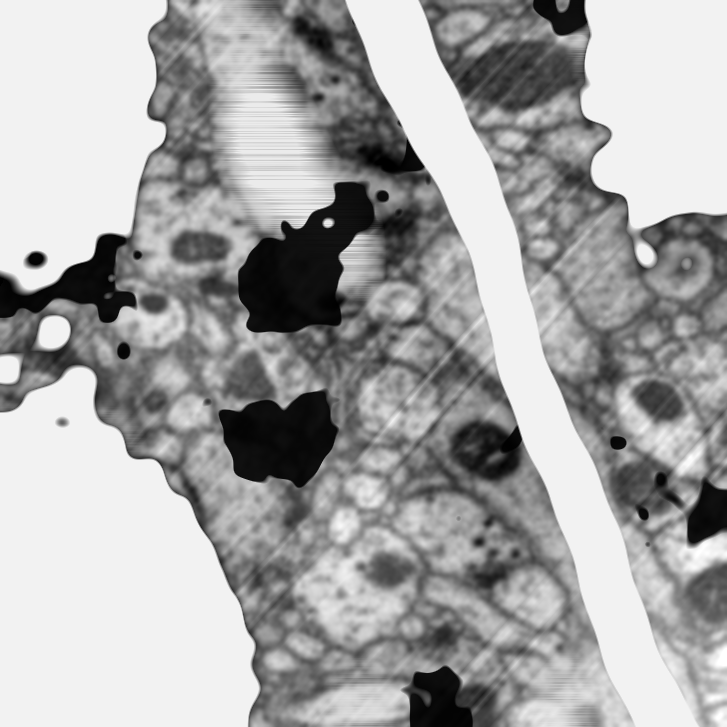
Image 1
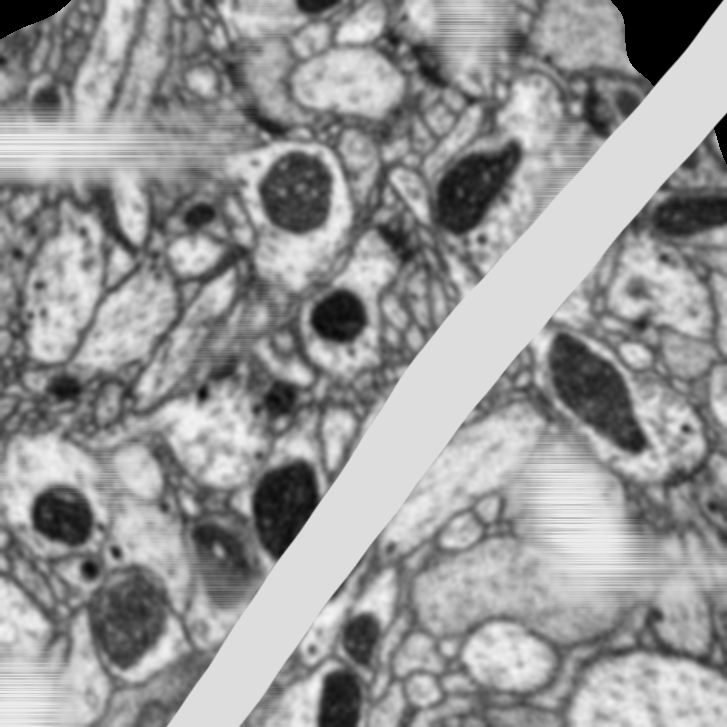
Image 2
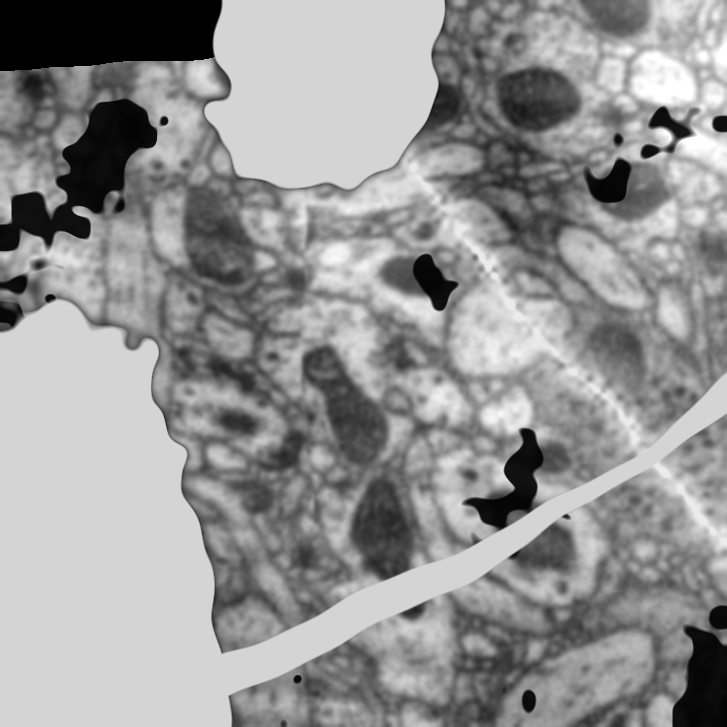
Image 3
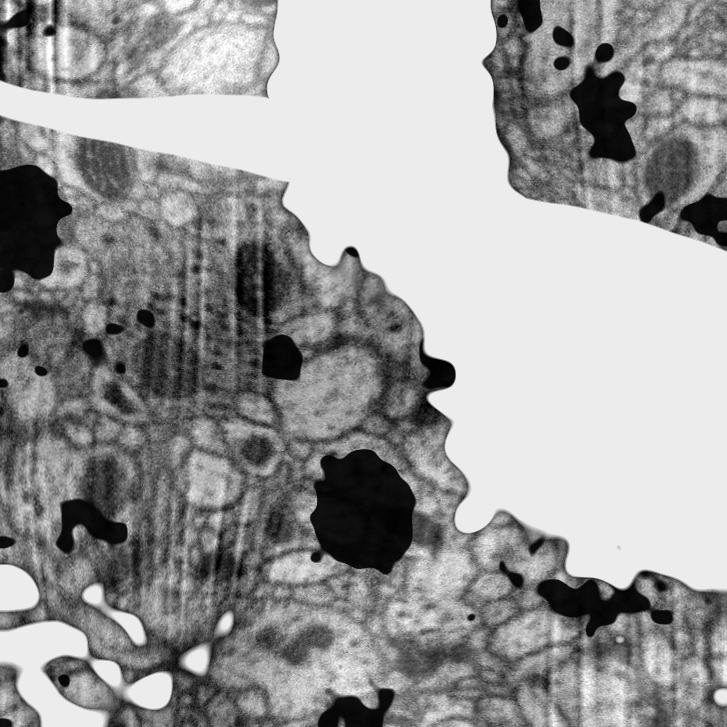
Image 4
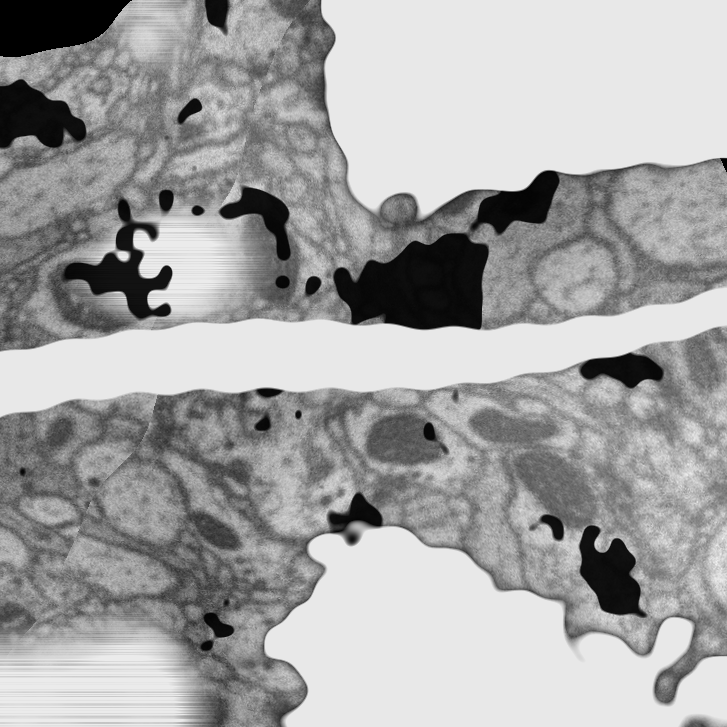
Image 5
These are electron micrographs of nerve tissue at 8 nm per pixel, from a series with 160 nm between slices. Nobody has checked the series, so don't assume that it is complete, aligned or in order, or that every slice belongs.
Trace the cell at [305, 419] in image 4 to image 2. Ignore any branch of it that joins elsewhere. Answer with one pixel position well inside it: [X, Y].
[133, 320]

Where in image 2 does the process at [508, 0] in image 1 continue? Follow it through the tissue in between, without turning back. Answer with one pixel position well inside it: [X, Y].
[689, 357]

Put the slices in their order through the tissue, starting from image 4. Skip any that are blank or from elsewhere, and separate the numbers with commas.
4, 3, 5, 2, 1

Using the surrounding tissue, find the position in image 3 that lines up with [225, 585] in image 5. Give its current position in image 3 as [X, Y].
[414, 230]

